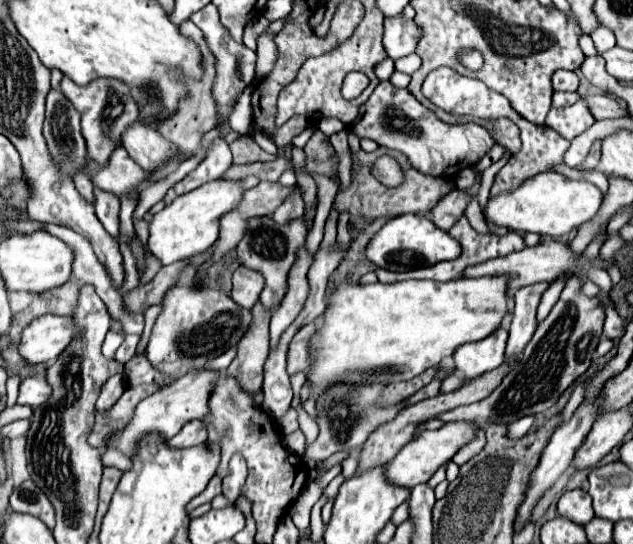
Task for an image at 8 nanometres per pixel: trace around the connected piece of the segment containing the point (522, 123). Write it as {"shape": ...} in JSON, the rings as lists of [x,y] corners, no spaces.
{"shape":[[[513,108],[509,112],[503,112],[501,116],[511,118],[519,126],[519,130],[521,130],[521,150],[517,154],[513,154],[509,158],[509,162],[495,176],[495,182],[493,182],[493,188],[491,188],[491,196],[499,194],[499,192],[507,192],[511,188],[517,188],[525,178],[531,178],[531,176],[535,176],[539,172],[551,170],[555,164],[563,164],[563,156],[565,156],[565,152],[569,148],[569,140],[561,138],[553,128],[531,124],[525,118],[521,118]]]}

